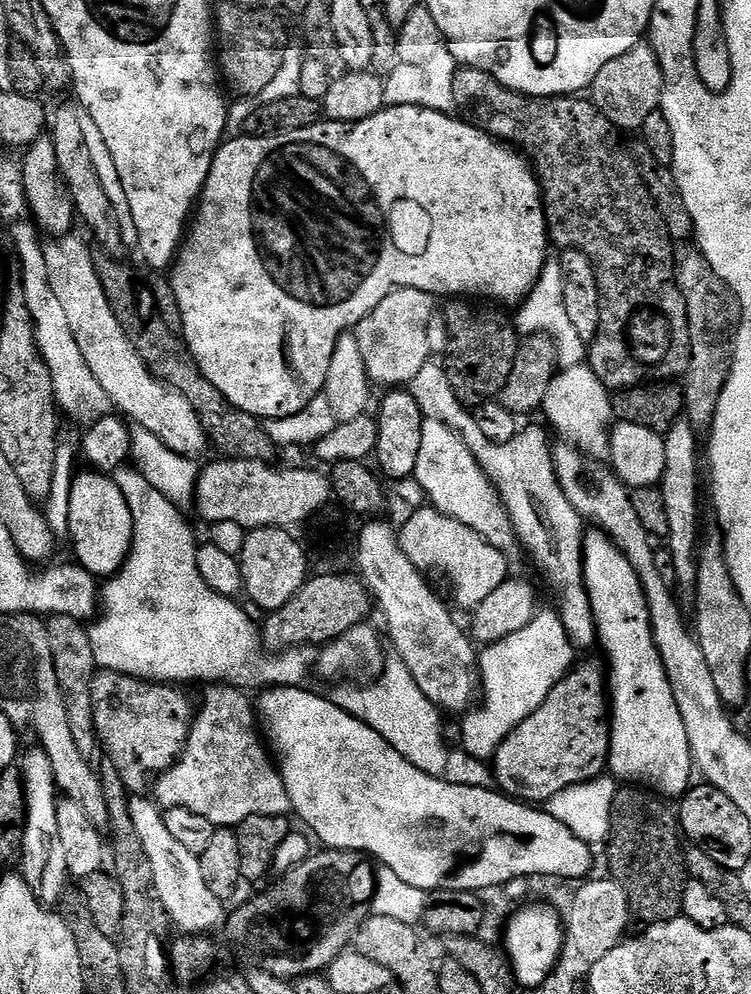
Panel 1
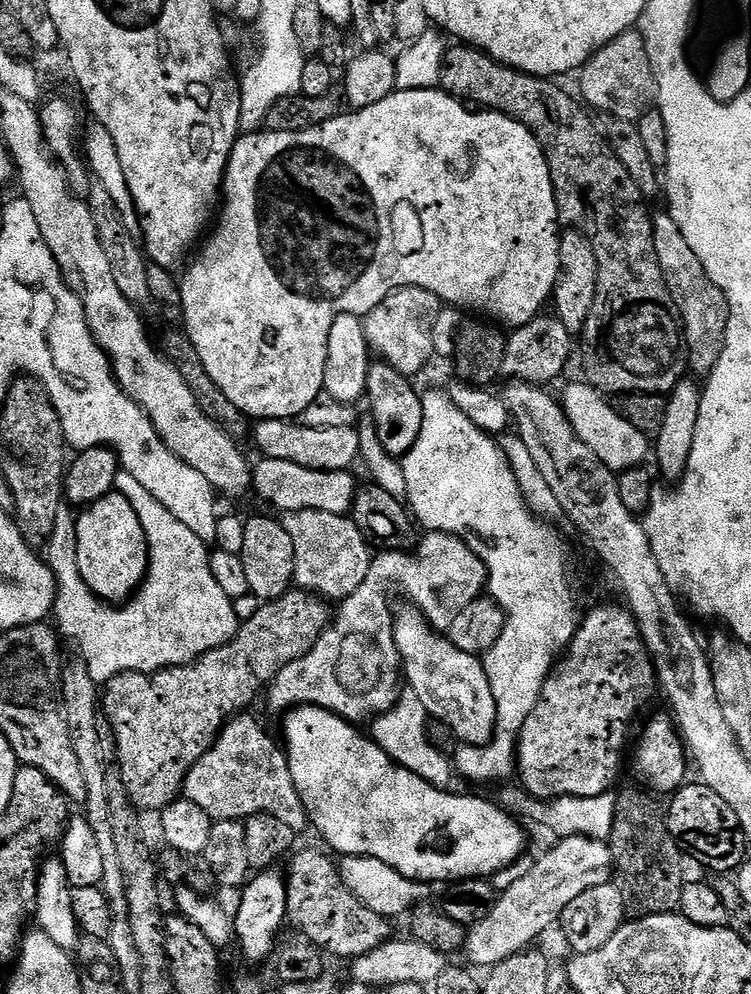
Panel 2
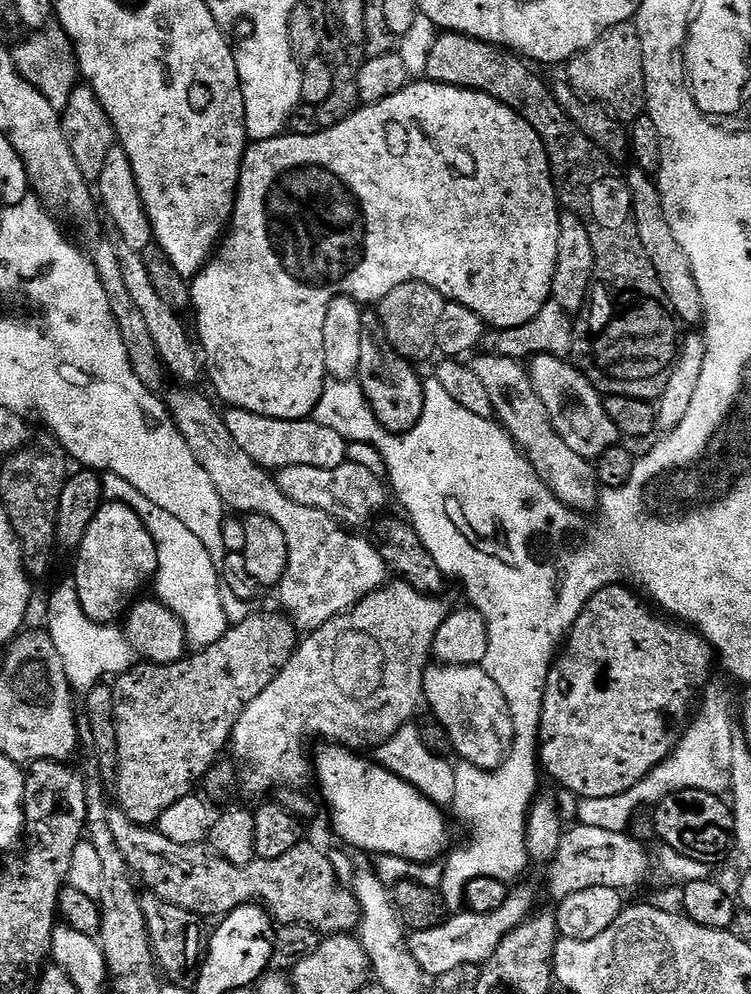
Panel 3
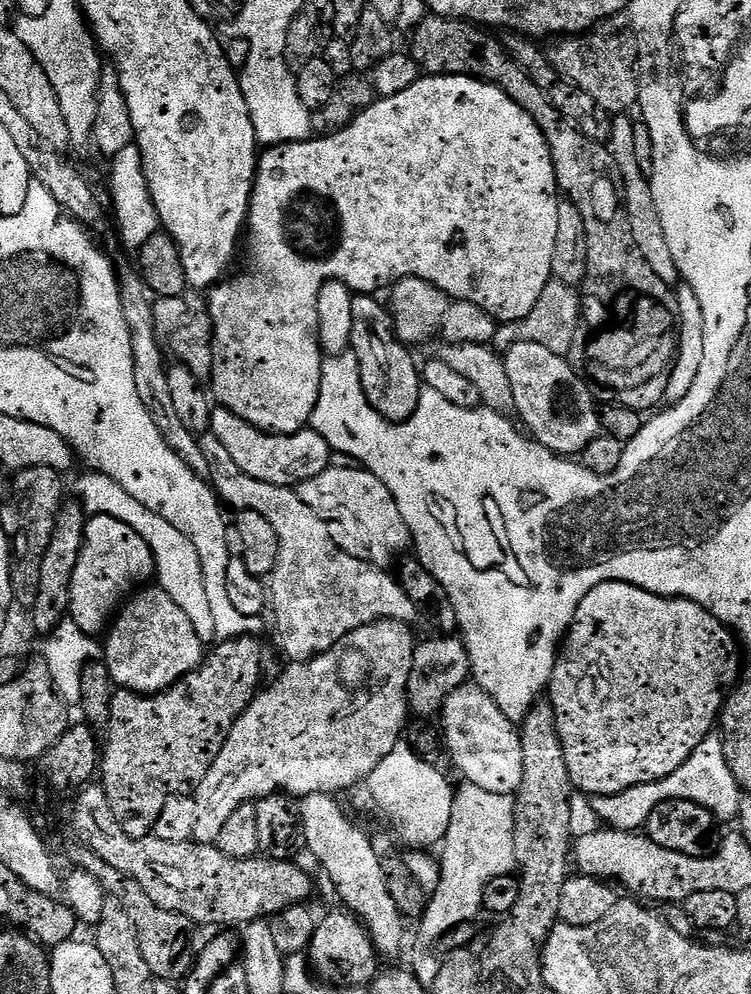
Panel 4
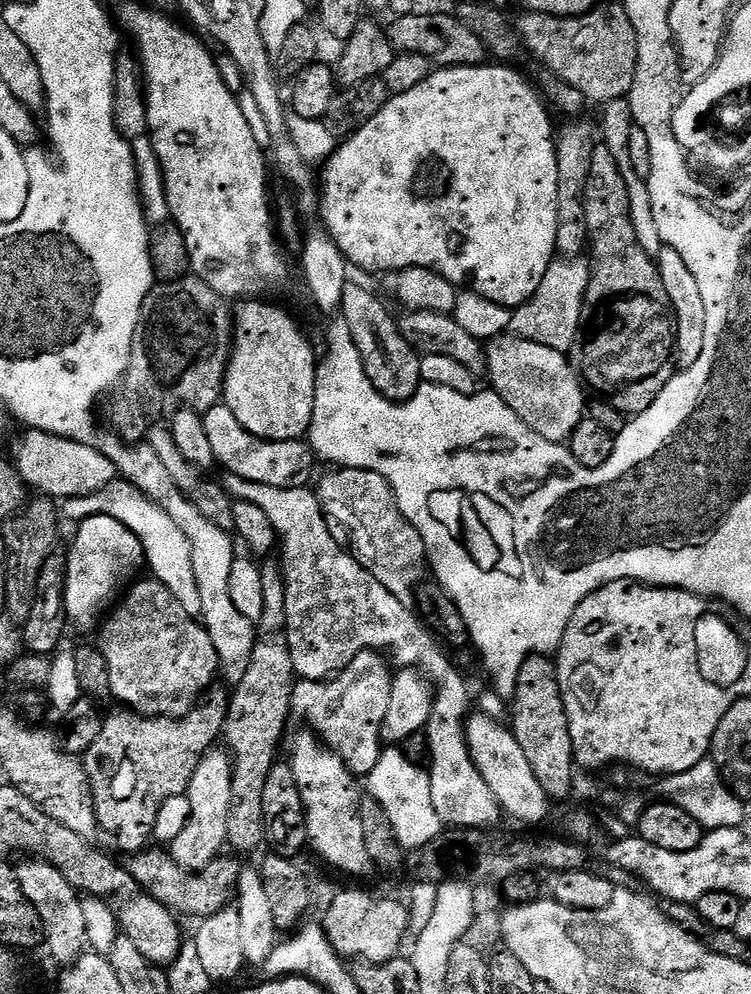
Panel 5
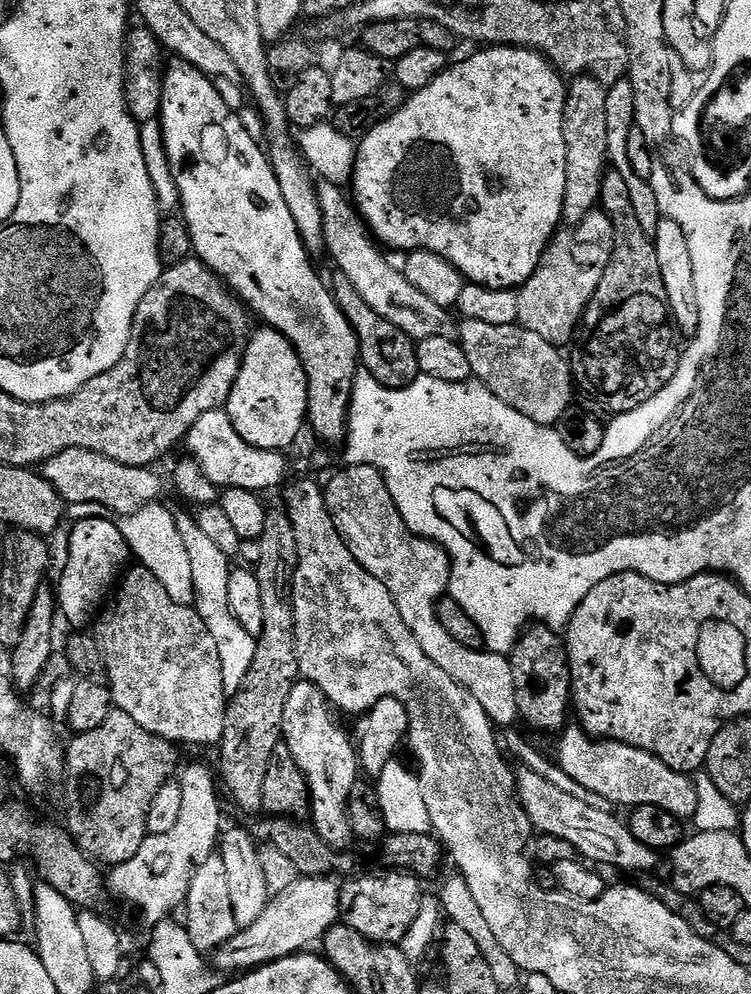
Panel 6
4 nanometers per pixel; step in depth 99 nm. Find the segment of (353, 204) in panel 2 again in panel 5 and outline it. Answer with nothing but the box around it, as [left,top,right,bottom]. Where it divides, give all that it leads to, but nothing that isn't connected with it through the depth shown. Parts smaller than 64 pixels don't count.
[222,62,558,440]

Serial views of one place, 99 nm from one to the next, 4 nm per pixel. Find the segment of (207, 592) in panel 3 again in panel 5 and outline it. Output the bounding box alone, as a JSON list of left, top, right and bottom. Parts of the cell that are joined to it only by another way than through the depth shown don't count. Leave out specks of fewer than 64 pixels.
[62,478,202,618]

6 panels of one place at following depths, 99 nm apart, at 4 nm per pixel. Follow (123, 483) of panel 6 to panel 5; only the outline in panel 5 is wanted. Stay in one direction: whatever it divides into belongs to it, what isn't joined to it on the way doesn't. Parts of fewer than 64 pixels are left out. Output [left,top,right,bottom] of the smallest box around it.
[10,428,118,502]

